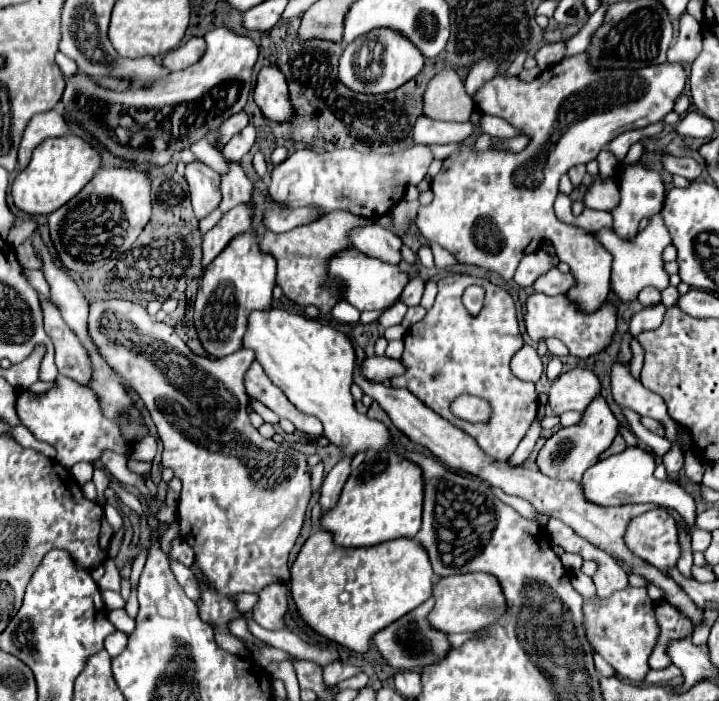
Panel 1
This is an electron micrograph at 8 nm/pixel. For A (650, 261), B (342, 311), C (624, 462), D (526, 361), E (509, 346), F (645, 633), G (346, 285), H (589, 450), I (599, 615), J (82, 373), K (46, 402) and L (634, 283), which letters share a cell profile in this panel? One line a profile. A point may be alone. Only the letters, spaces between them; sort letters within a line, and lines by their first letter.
A L
B
C
D
E
F I
G
H
J
K

